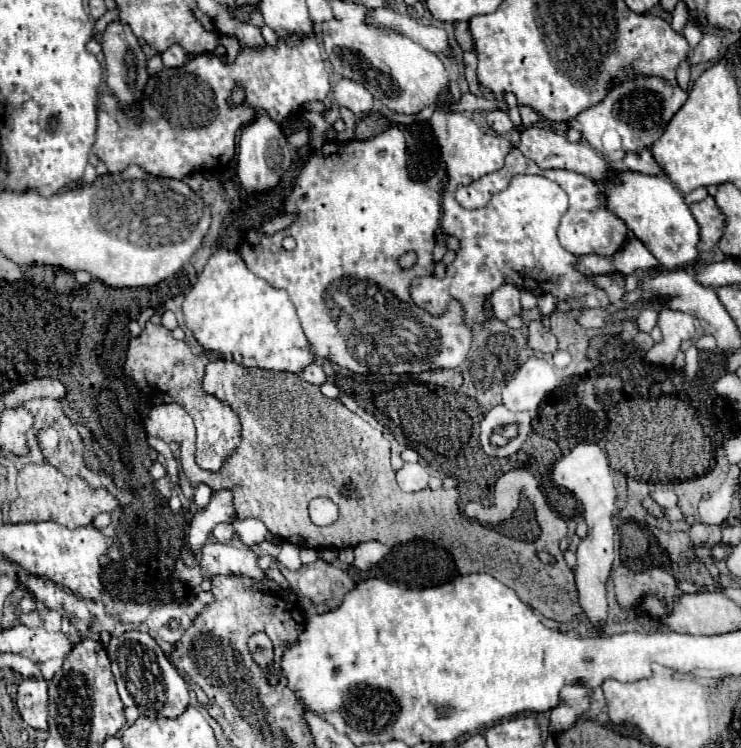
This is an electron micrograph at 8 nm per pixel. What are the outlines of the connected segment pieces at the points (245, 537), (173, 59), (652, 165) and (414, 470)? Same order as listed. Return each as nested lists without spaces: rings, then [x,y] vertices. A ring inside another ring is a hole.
[[[235,519],[233,527],[235,527],[235,535],[249,549],[255,549],[269,535],[269,531],[263,527],[263,523],[259,519]]]
[[[171,45],[167,51],[161,53],[165,67],[181,67],[187,61],[187,53],[179,45]]]
[[[641,149],[637,153],[627,153],[623,163],[621,163],[621,169],[631,169],[631,171],[647,173],[647,175],[659,175],[661,173],[661,167],[655,163],[649,149]]]
[[[405,463],[397,471],[397,483],[403,491],[421,491],[429,485],[429,473],[421,463]]]

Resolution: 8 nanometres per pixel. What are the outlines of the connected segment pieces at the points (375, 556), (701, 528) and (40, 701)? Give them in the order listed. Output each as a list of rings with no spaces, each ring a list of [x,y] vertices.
[[[369,541],[369,543],[359,543],[355,547],[355,567],[361,571],[373,569],[385,555],[389,553],[389,547],[379,543],[379,541]]]
[[[695,523],[689,531],[689,539],[693,541],[693,545],[703,545],[707,541],[707,525]]]
[[[25,679],[17,691],[17,709],[35,729],[47,729],[47,681]]]

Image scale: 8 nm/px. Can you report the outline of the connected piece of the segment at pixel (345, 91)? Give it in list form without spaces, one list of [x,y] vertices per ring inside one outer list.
[[[339,79],[333,87],[333,95],[341,107],[351,109],[355,115],[369,115],[373,111],[373,95],[359,81]]]

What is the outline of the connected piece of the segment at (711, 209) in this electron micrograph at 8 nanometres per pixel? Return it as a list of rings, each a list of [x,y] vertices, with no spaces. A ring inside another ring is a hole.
[[[707,197],[701,203],[693,203],[689,205],[695,221],[699,223],[699,251],[709,251],[713,245],[717,245],[717,241],[723,235],[723,215],[717,209],[713,197]]]

